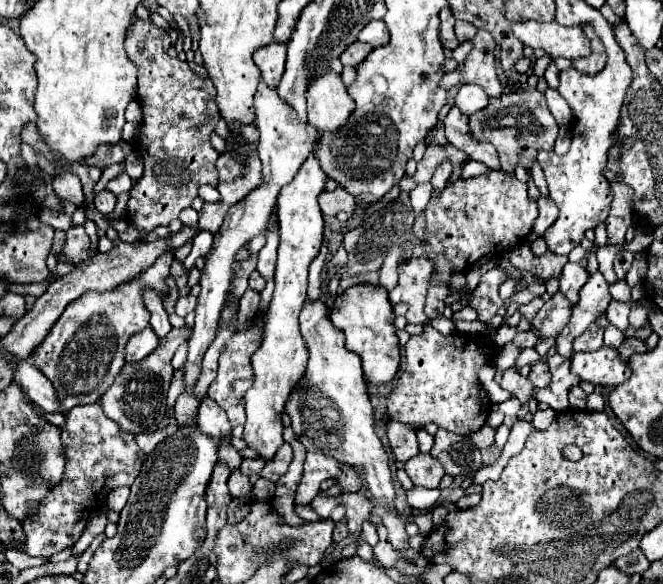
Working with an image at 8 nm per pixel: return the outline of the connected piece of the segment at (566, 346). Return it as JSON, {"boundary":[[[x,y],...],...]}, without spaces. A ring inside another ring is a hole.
{"boundary":[[[595,272],[589,276],[587,284],[581,290],[581,300],[577,306],[573,306],[569,324],[563,328],[563,332],[557,336],[555,348],[557,354],[563,358],[573,356],[573,340],[587,330],[591,322],[595,322],[609,306],[611,294],[609,294],[609,284],[603,278],[601,272]]]}

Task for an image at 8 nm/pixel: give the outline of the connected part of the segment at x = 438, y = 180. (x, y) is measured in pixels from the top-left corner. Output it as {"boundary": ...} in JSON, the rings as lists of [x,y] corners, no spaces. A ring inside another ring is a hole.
{"boundary":[[[449,160],[441,162],[441,166],[435,170],[435,174],[433,174],[433,178],[431,178],[431,184],[433,184],[437,190],[443,190],[445,184],[447,184],[447,180],[449,180],[449,176],[451,176],[451,172],[453,172],[453,164],[451,164]]]}

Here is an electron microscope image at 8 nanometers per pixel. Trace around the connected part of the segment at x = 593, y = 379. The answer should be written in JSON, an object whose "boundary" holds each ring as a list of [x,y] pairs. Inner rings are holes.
{"boundary":[[[603,346],[597,352],[575,352],[571,372],[595,386],[617,386],[629,378],[629,364],[619,358],[617,350]]]}

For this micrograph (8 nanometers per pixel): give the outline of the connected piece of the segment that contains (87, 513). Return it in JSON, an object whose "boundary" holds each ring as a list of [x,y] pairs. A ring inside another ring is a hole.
{"boundary":[[[101,404],[71,408],[65,414],[65,424],[59,430],[67,460],[63,478],[59,484],[49,488],[49,494],[41,500],[39,508],[21,522],[25,540],[1,542],[3,548],[17,548],[29,556],[49,558],[55,552],[73,546],[83,534],[87,520],[95,514],[95,510],[103,508],[109,492],[119,486],[131,486],[143,466],[143,460],[139,458],[141,448],[137,446],[133,434],[121,430],[113,420],[109,420],[103,414]]]}

